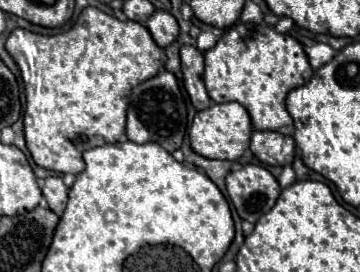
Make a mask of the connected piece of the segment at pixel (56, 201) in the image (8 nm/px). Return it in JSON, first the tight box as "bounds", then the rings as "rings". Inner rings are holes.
{"bounds":[41,175,69,217],"rings":[[[59,175],[47,177],[47,179],[43,181],[41,191],[43,191],[43,197],[45,197],[49,209],[61,217],[63,211],[65,211],[65,205],[67,205],[67,191],[69,191],[69,189],[65,187],[63,179],[61,179]]]}

